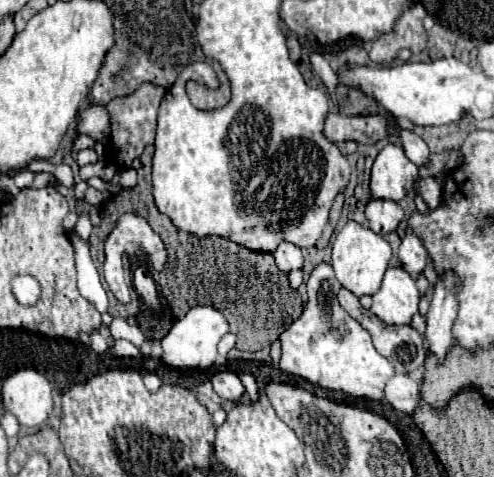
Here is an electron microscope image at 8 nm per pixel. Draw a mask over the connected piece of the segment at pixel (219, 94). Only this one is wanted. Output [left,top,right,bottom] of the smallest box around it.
[187,72,231,110]

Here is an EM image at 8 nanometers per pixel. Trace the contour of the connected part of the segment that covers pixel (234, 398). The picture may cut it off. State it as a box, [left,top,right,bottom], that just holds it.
[211,372,245,404]

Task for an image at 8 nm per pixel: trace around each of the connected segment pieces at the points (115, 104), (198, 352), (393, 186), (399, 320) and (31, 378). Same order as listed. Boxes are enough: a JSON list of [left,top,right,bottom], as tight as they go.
[[107,84,165,168],[161,306,229,368],[371,144,417,202],[371,266,419,324],[3,368,53,426]]

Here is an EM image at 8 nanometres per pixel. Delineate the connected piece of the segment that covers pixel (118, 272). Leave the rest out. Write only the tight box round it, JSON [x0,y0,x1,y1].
[105,214,167,304]

